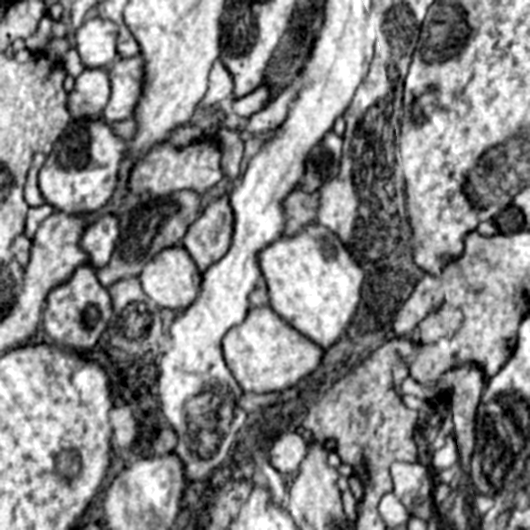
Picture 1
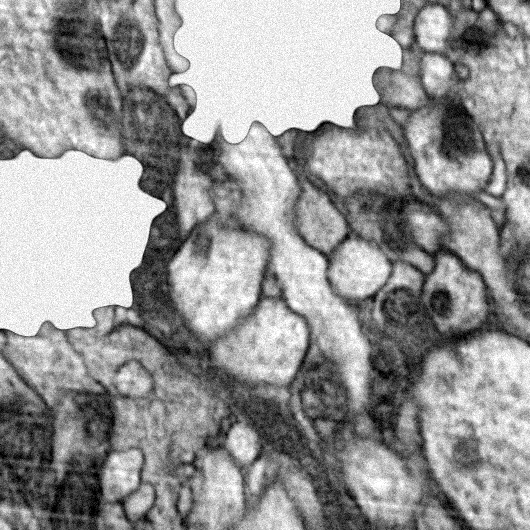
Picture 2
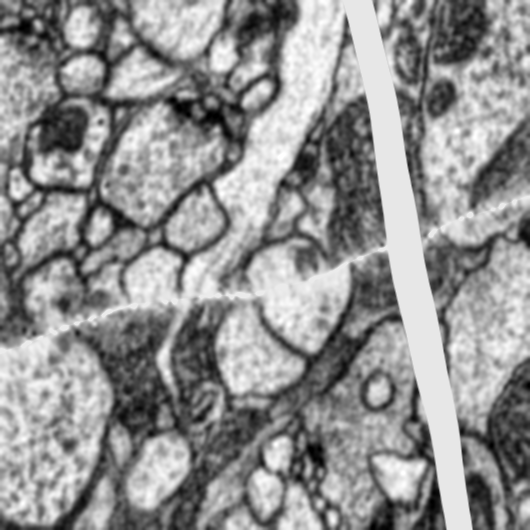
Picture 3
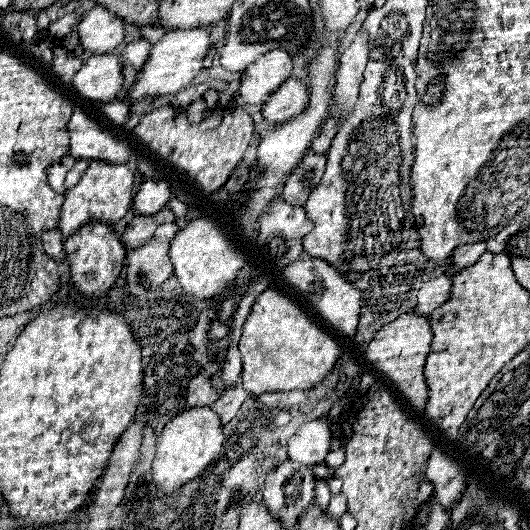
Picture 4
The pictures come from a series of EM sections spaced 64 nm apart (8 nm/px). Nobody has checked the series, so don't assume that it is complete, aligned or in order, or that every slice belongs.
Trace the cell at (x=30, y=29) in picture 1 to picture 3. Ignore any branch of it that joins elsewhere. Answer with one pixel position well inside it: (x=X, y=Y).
(x=1, y=3)

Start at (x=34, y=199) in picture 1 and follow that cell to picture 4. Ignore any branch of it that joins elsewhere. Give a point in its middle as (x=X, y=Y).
(x=57, y=173)

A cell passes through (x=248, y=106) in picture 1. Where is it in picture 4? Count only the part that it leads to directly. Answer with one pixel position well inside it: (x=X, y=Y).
(x=292, y=98)

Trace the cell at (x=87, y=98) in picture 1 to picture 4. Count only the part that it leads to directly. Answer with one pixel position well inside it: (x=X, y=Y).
(x=99, y=80)

